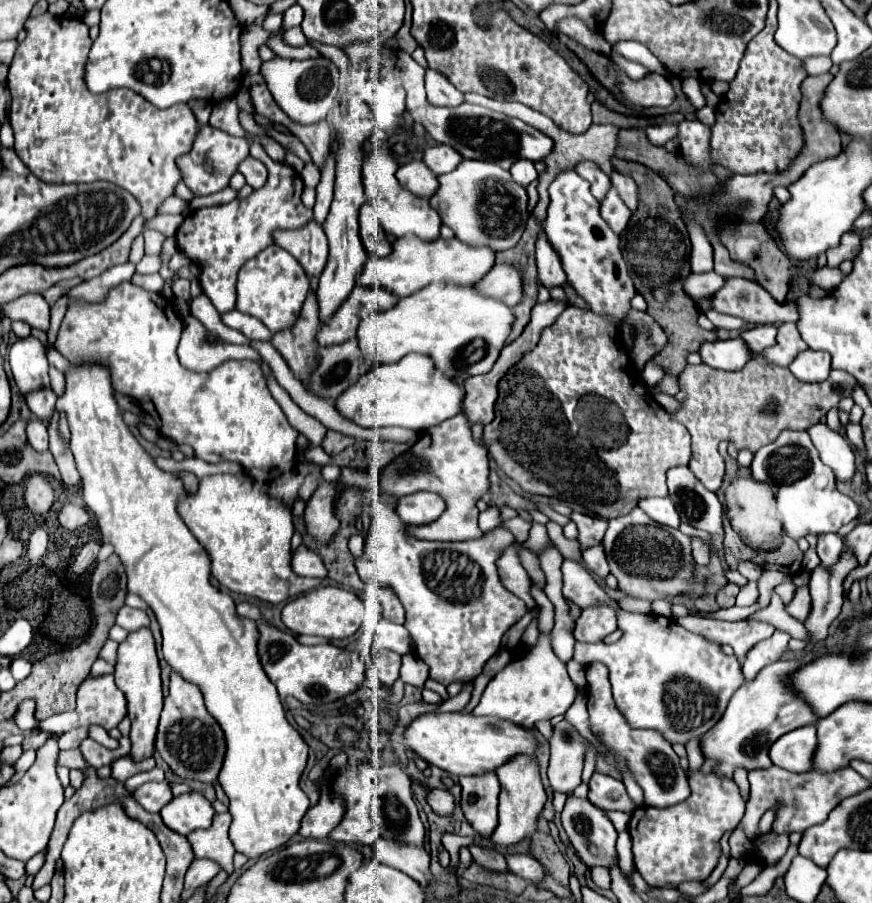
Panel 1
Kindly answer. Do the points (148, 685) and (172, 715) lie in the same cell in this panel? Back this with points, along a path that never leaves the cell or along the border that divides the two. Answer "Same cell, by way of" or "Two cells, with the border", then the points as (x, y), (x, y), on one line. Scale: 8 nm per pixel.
Two cells, with the border (156, 751), (155, 743), (158, 731), (158, 722), (160, 721), (160, 716), (164, 707), (164, 697)

